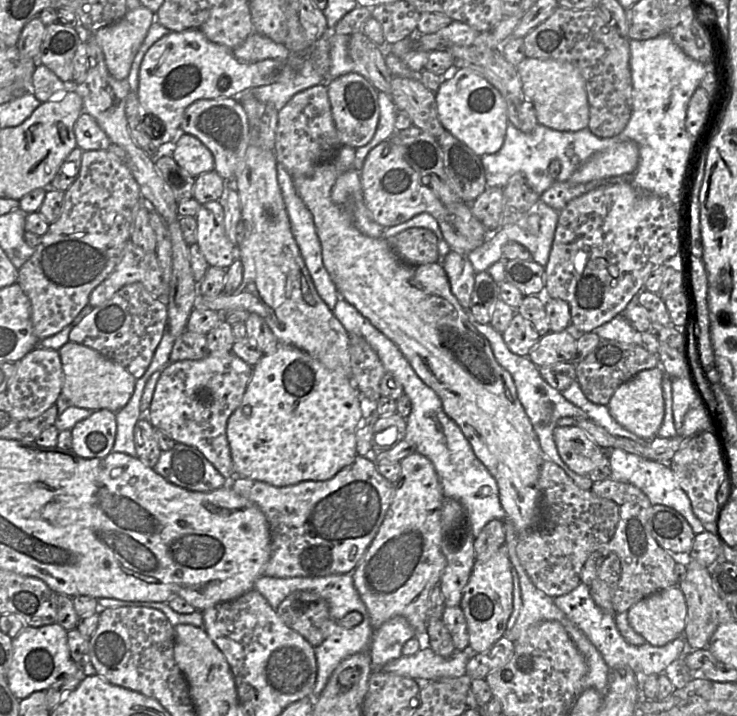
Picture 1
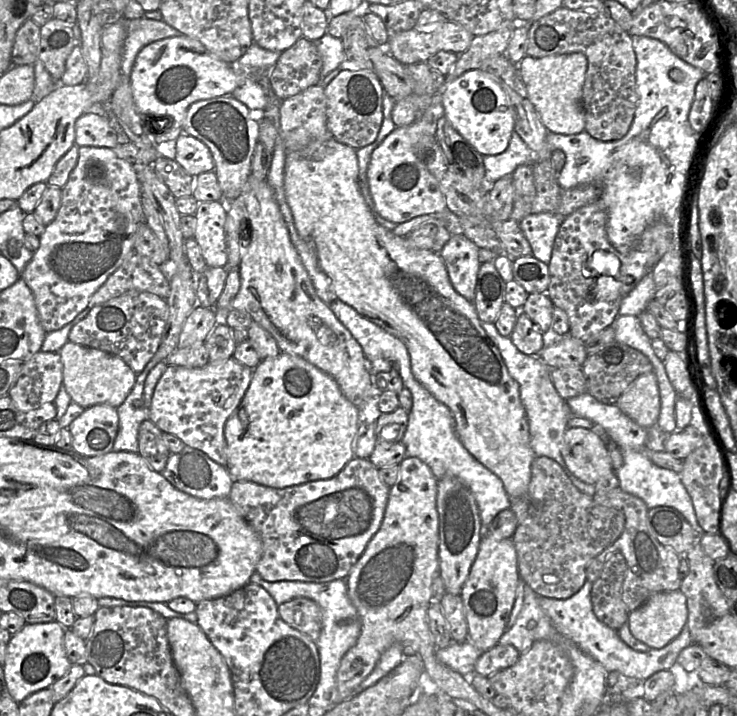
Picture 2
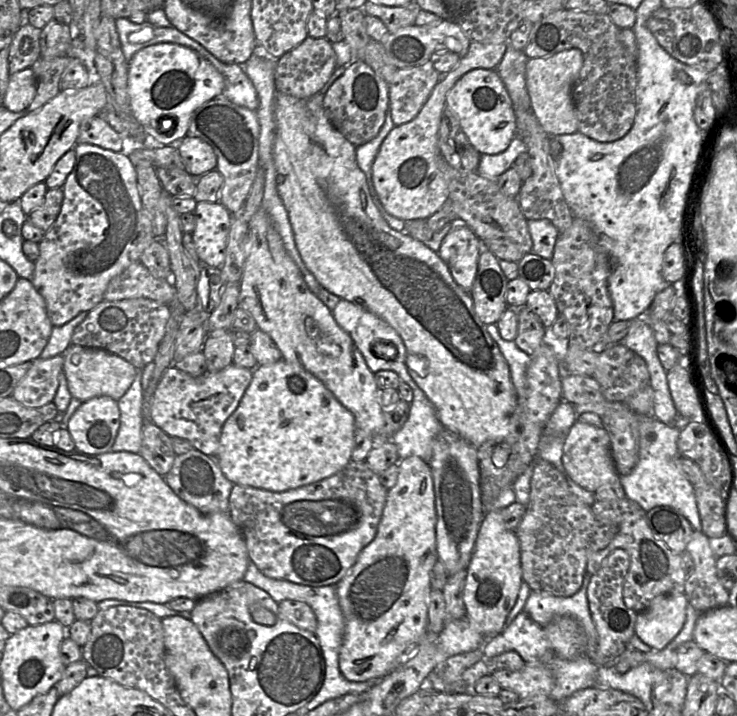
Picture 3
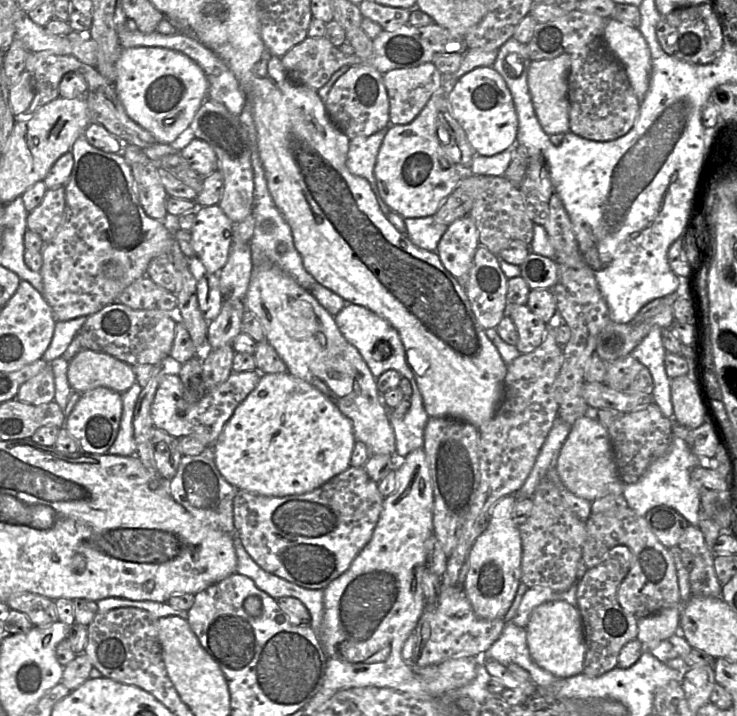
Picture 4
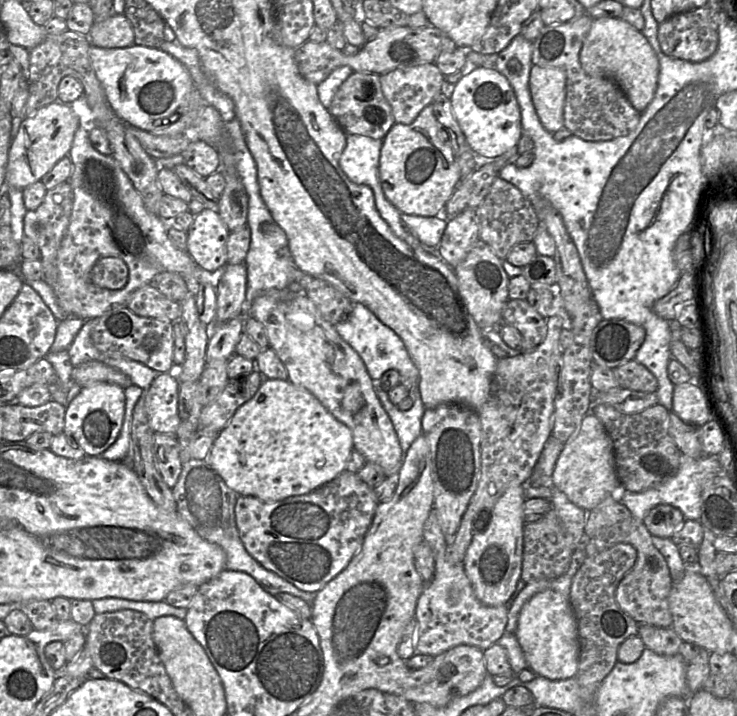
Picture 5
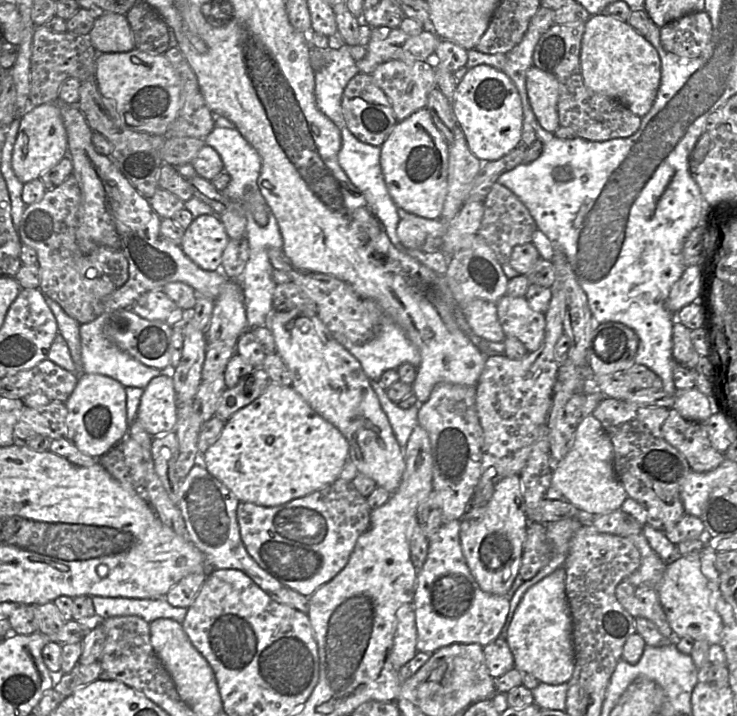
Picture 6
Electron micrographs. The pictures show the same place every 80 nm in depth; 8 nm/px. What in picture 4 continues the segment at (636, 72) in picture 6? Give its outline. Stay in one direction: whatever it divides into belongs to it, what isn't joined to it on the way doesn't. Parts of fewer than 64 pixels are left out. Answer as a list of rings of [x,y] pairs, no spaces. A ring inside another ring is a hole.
[[[607,19],[603,38],[607,47],[622,64],[639,102],[644,99],[652,69],[649,46],[638,28]]]

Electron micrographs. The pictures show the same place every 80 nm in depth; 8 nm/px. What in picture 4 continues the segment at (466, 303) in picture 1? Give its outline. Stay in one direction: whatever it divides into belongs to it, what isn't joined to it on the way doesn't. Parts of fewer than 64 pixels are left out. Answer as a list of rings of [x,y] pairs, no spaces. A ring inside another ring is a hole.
[[[467,215],[447,226],[435,252],[447,271],[458,281],[464,281],[479,245],[478,231],[471,217]]]

